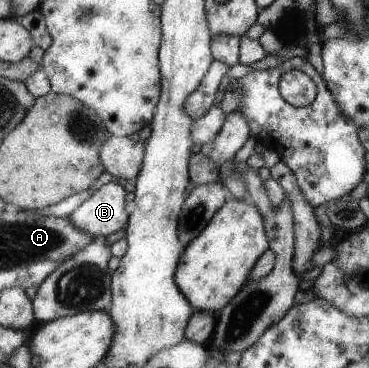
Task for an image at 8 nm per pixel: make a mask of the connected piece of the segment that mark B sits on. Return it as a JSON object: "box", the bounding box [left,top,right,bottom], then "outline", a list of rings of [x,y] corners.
{"box":[68,180,129,239],"outline":[[[111,180],[82,201],[68,219],[74,229],[95,239],[104,239],[124,229],[129,221],[125,193],[122,186]]]}

